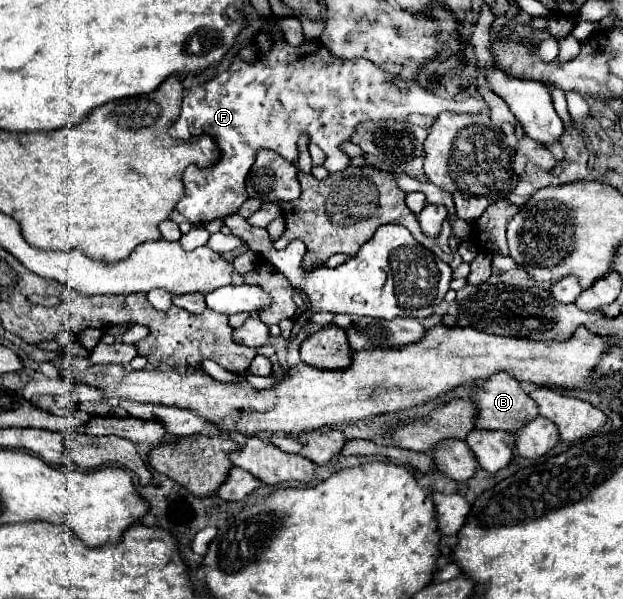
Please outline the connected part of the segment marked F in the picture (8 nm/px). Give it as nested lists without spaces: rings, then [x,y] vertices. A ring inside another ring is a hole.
[[[283,42],[283,44],[273,44],[273,48],[271,48],[265,56],[259,56],[255,64],[247,64],[247,62],[243,62],[243,60],[233,60],[233,64],[229,66],[229,70],[225,70],[223,74],[219,74],[219,76],[213,78],[211,82],[201,84],[201,86],[193,86],[193,88],[185,90],[185,94],[183,94],[181,116],[179,116],[179,120],[169,128],[169,134],[173,134],[173,138],[191,138],[191,136],[197,136],[197,134],[207,134],[207,136],[211,136],[211,138],[215,140],[215,144],[217,144],[217,148],[219,148],[219,152],[221,152],[219,160],[217,160],[213,166],[207,166],[207,168],[187,166],[187,168],[185,168],[185,172],[183,172],[185,196],[177,202],[177,210],[179,210],[179,212],[187,218],[187,222],[193,224],[193,226],[203,226],[203,224],[207,224],[207,222],[211,222],[211,220],[215,220],[215,218],[225,218],[225,216],[235,214],[235,212],[239,210],[239,206],[249,198],[249,196],[247,196],[247,190],[245,190],[245,176],[247,176],[247,172],[249,172],[249,168],[251,168],[251,162],[255,160],[257,150],[261,150],[261,148],[269,148],[269,150],[275,150],[277,154],[281,154],[283,158],[295,162],[295,160],[297,160],[297,154],[299,154],[299,152],[297,152],[297,140],[299,140],[301,134],[309,134],[311,142],[317,144],[317,146],[325,152],[325,156],[327,156],[327,158],[325,158],[325,168],[333,174],[333,172],[345,170],[345,168],[349,166],[349,158],[347,158],[347,154],[343,154],[343,152],[339,150],[339,144],[343,144],[343,142],[347,142],[347,140],[351,138],[351,134],[353,134],[357,122],[361,122],[361,120],[381,120],[381,118],[405,120],[411,112],[429,114],[429,116],[437,116],[437,114],[441,114],[441,112],[444,111],[478,114],[487,109],[486,103],[481,98],[475,98],[475,96],[457,96],[457,98],[453,98],[453,96],[449,96],[443,84],[439,84],[433,92],[427,94],[425,90],[421,90],[419,84],[413,84],[409,90],[399,90],[399,88],[393,86],[391,78],[393,78],[393,74],[383,72],[383,70],[381,70],[379,66],[375,66],[371,60],[365,60],[365,58],[357,58],[357,60],[341,60],[341,58],[333,58],[333,54],[329,54],[329,50],[325,50],[325,46],[321,46],[321,42],[305,42],[305,44],[301,44],[301,46],[289,46],[287,42]]]

